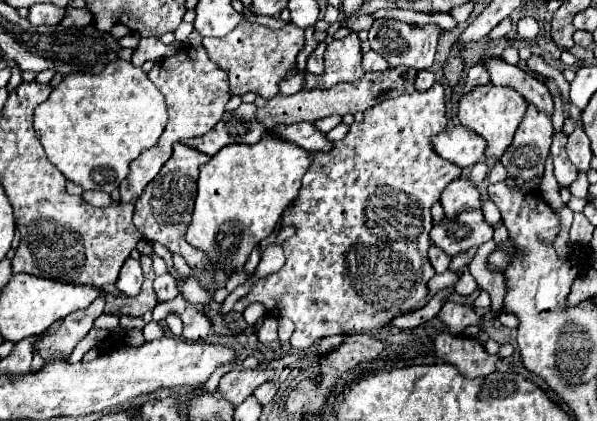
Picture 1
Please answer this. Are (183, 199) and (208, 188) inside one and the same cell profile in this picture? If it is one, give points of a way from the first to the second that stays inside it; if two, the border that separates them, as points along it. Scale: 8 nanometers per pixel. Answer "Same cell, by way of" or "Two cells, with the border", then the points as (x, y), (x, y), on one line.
Two cells, with the border (210, 158), (208, 163), (203, 163), (199, 167), (198, 191), (192, 221), (186, 234), (186, 240), (193, 247), (202, 251)

